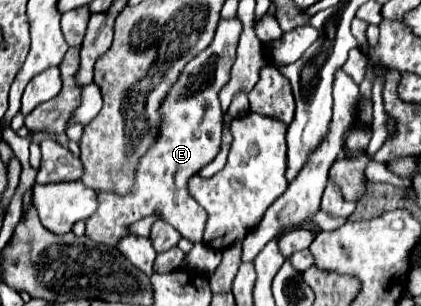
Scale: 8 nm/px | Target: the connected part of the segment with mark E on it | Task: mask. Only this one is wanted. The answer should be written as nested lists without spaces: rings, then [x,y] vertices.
[[[221,19],[213,43],[187,63],[187,67],[179,75],[179,81],[161,107],[163,129],[159,141],[139,163],[133,191],[125,197],[115,193],[99,193],[99,209],[93,217],[87,219],[85,235],[89,239],[113,247],[119,243],[119,239],[131,233],[129,225],[151,215],[153,211],[161,213],[161,217],[171,223],[181,233],[181,237],[193,243],[199,243],[203,239],[207,213],[189,195],[187,177],[199,173],[199,169],[211,163],[219,153],[223,129],[219,89],[229,81],[231,65],[235,61],[235,45],[239,41],[241,29],[243,25],[239,19]]]

